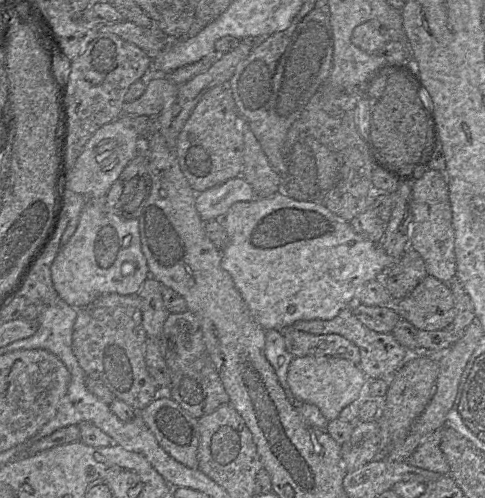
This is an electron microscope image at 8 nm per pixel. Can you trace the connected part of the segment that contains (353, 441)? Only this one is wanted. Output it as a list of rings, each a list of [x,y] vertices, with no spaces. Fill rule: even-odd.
[[[377,420],[356,421],[351,438],[341,445],[347,473],[379,457],[380,428]]]

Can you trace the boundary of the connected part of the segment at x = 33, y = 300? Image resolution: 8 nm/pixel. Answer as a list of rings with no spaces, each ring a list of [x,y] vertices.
[[[61,215],[48,244],[18,290],[19,296],[38,308],[52,305],[59,299],[52,283],[51,266],[60,250],[61,236],[67,224],[68,217]]]

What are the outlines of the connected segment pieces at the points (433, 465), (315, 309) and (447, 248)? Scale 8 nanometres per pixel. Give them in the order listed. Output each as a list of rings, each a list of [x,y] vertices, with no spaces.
[[[437,430],[429,435],[419,444],[406,462],[414,467],[441,475],[450,475],[450,466],[440,449],[441,438],[442,430]]]
[[[282,190],[267,198],[256,197],[251,201],[236,202],[220,220],[228,235],[227,246],[222,251],[221,267],[230,274],[254,320],[265,330],[283,329],[299,320],[333,319],[341,310],[356,303],[356,296],[361,286],[371,280],[382,279],[385,271],[396,263],[381,244],[376,244],[357,233],[350,222],[333,214],[321,201],[297,201],[285,195]]]
[[[428,162],[423,172],[412,183],[412,228],[410,247],[423,259],[427,274],[449,284],[456,275],[456,258],[454,253],[454,229],[451,207],[448,197],[447,179],[444,173],[428,168]]]

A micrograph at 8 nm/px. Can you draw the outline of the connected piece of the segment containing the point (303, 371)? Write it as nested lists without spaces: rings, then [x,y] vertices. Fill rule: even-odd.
[[[333,356],[294,357],[287,372],[287,382],[295,398],[301,402],[316,405],[328,421],[338,418],[340,412],[352,402],[363,399],[362,387],[367,380],[373,379],[367,378],[359,365],[355,365],[347,359]]]

